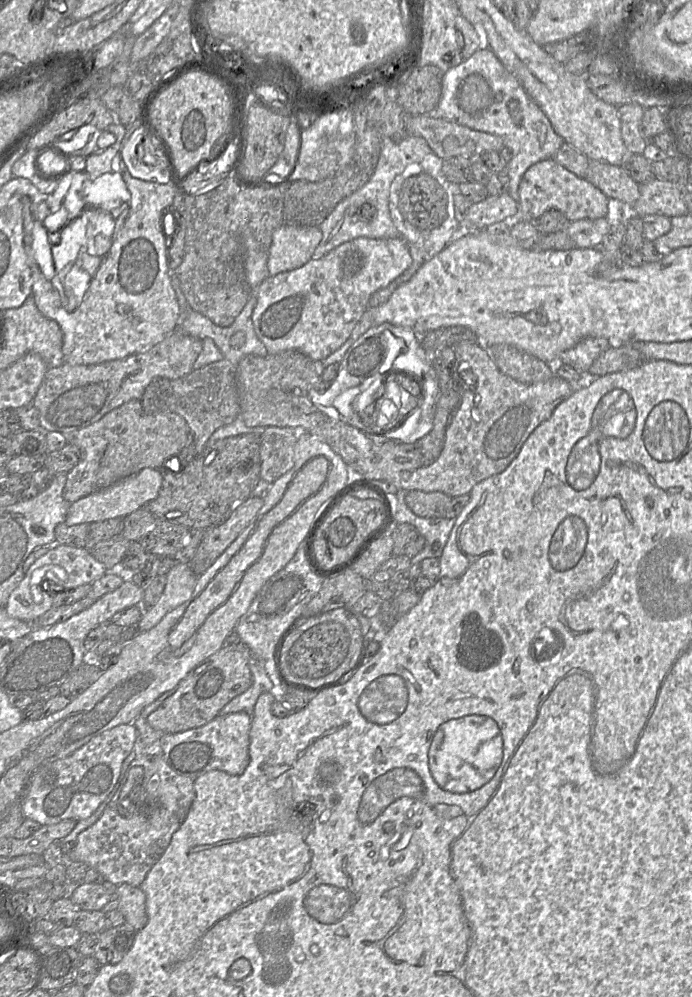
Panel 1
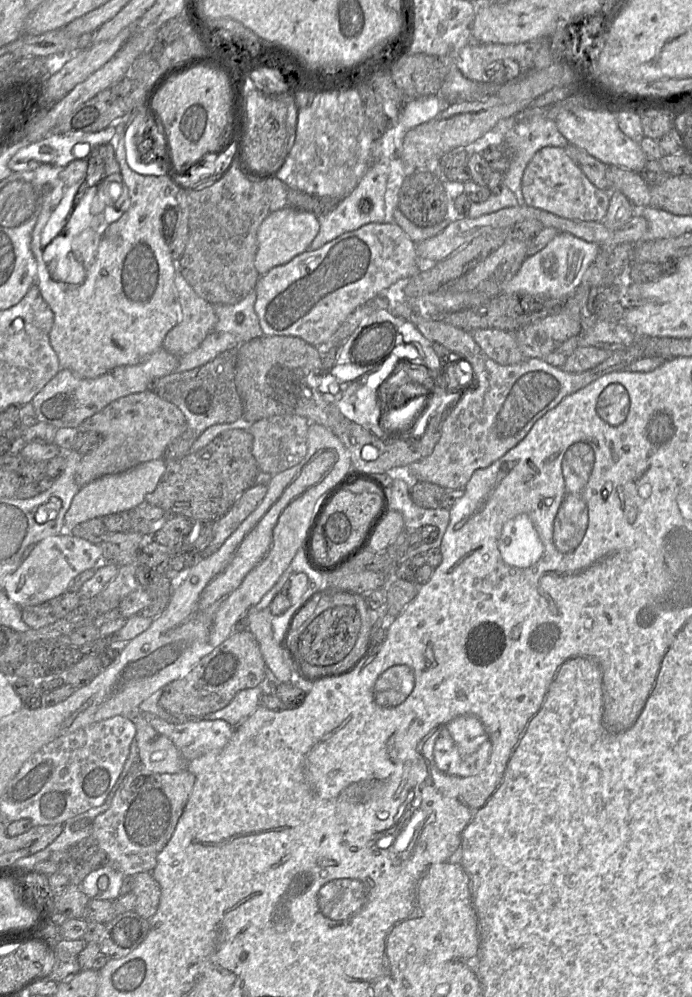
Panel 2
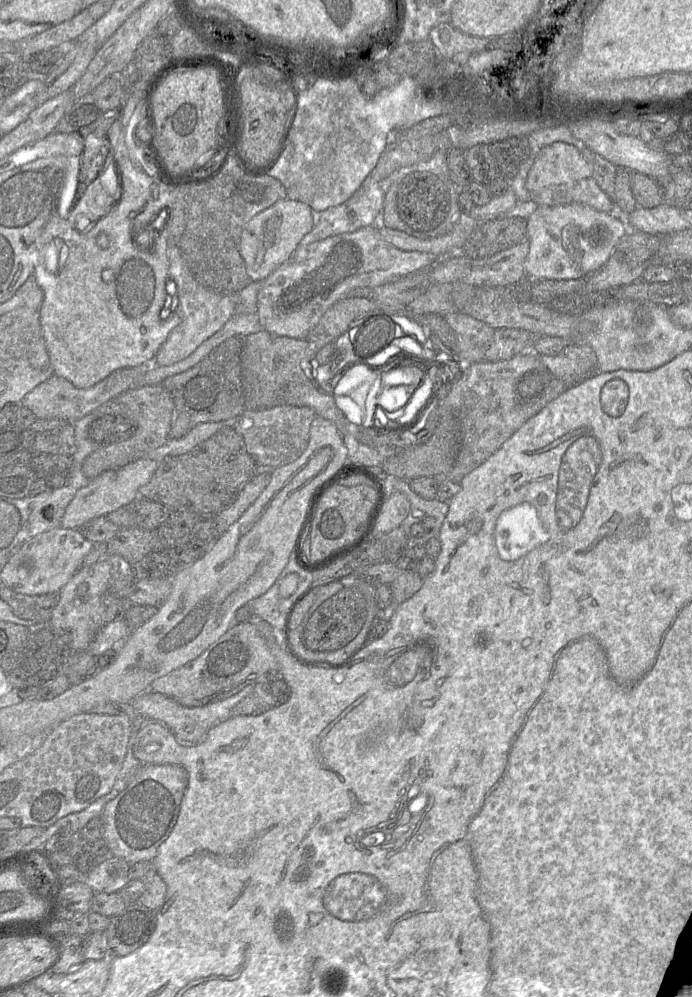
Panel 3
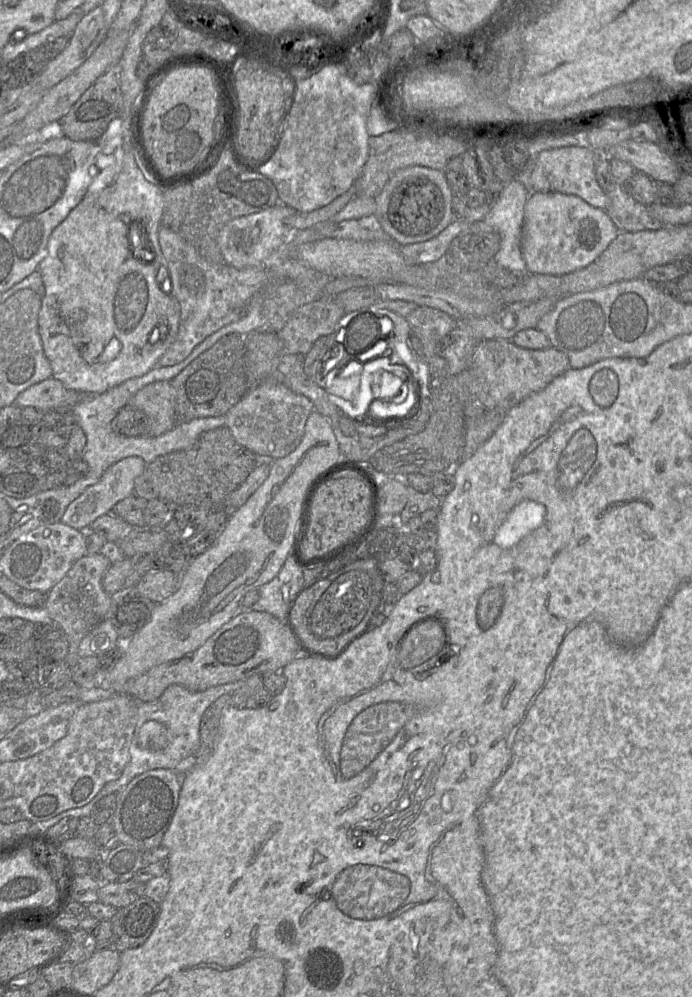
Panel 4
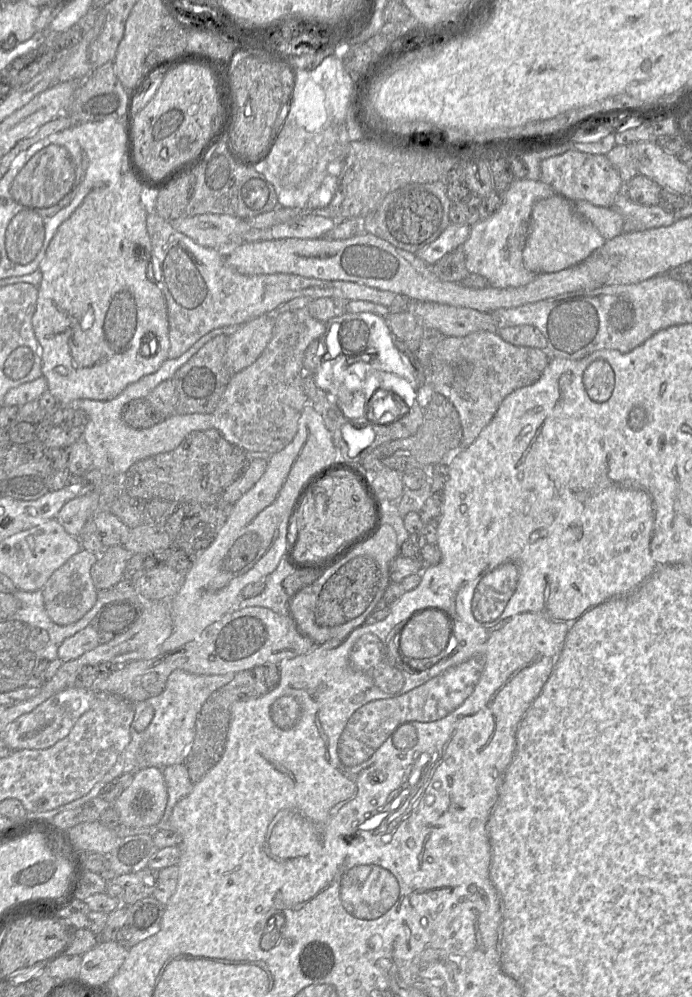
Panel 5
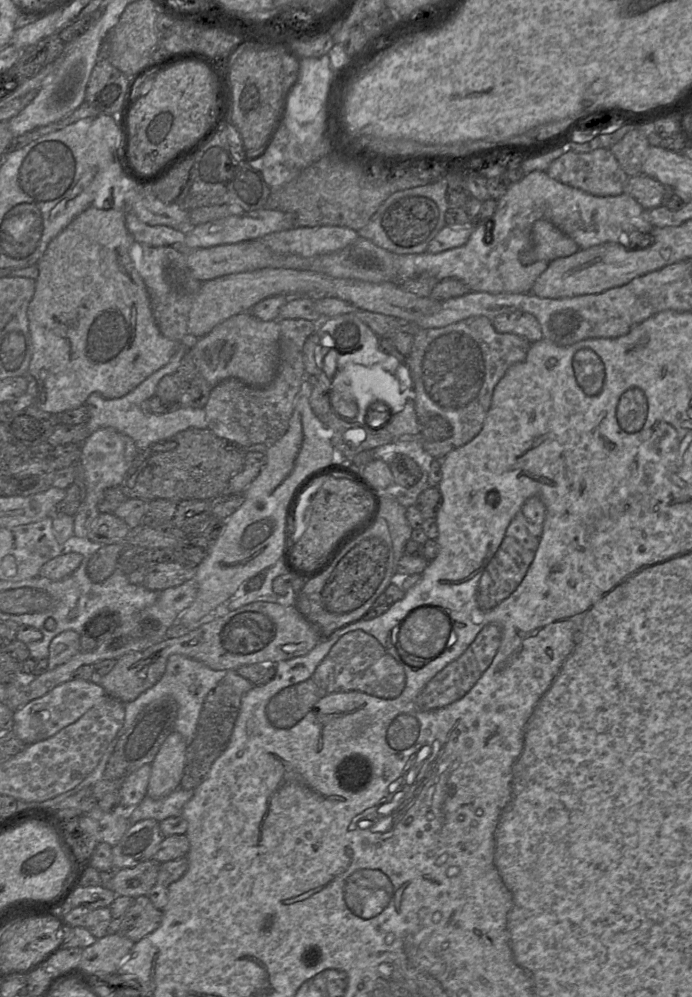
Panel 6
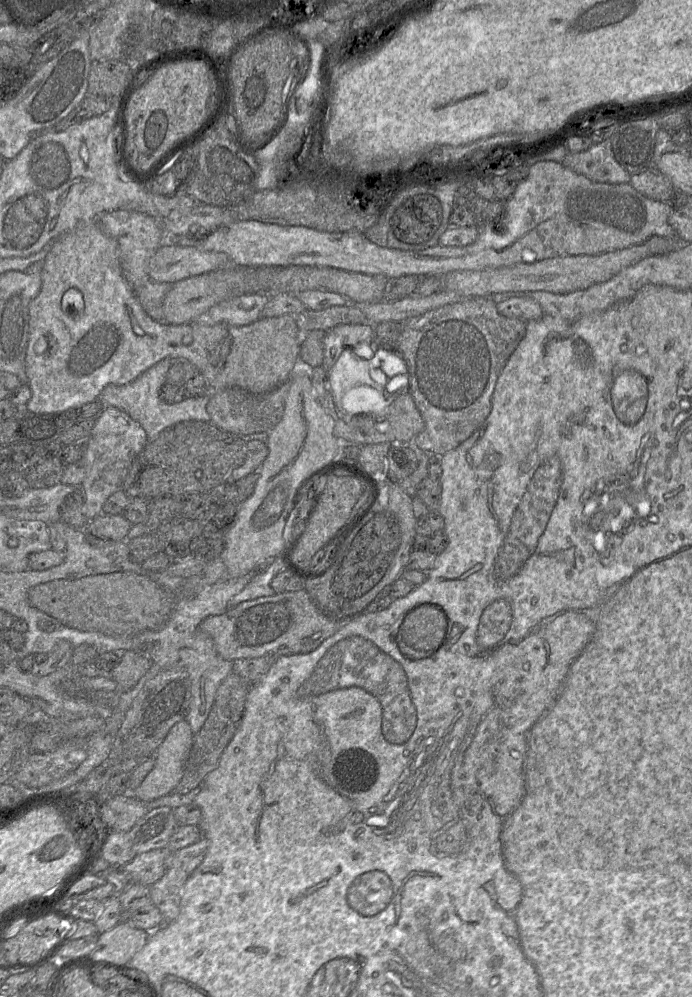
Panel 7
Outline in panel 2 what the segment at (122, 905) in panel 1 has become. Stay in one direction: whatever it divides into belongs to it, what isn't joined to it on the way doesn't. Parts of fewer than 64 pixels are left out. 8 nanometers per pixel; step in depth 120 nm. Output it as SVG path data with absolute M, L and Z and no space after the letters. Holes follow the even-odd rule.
M141 872L134 875L132 892L136 895L135 911L146 919L151 919L156 913L161 889L151 872Z

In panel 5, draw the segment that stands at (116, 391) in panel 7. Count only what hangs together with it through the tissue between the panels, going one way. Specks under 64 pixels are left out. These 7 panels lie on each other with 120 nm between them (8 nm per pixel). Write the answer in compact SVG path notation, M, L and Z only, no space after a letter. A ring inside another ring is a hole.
M227 326L214 329L204 336L202 336L197 342L195 342L186 352L181 356L174 359L166 359L160 368L147 376L140 378L138 381L128 385L118 396L111 400L91 400L81 399L74 401L70 405L61 406L75 406L82 409L88 415L88 421L82 428L82 439L87 444L91 456L92 467L99 470L107 478L121 478L129 468L139 460L144 458L165 453L174 450L180 445L184 438L191 432L196 430L207 430L213 428L213 415L208 413L192 413L192 414L178 414L174 413L168 417L162 418L159 422L153 426L144 429L133 428L126 424L122 418L122 412L124 406L136 399L145 399L147 395L161 382L172 379L176 371L183 366L195 353L197 353L207 342L219 335L231 335L239 326Z

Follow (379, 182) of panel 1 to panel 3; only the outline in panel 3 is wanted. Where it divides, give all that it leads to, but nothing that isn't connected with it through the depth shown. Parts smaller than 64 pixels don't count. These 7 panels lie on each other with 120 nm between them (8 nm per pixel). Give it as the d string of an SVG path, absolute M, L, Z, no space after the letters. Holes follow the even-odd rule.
M381 183L361 185L360 189L346 202L329 207L321 212L315 212L315 224L312 230L307 233L292 254L290 260L304 260L313 253L319 243L329 237L343 233L354 232L362 227L377 226L382 212L384 202L384 191Z

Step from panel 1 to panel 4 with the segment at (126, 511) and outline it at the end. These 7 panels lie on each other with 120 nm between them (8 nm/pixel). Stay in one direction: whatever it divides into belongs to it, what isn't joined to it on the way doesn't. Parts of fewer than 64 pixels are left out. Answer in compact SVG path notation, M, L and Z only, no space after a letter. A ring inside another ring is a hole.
M137 456L127 457L113 464L95 484L86 488L68 505L60 522L81 531L90 529L90 525L95 519L107 513L111 513L113 507L119 501L134 494L135 480L141 475L145 466L145 461Z

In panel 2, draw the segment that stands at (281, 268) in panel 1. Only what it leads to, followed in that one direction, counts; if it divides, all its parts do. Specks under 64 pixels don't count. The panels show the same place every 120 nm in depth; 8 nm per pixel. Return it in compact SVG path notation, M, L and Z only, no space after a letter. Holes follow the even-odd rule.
M287 206L272 212L264 219L257 232L255 268L259 275L265 275L272 268L286 264L308 250L319 232L319 227L318 217L307 211Z

